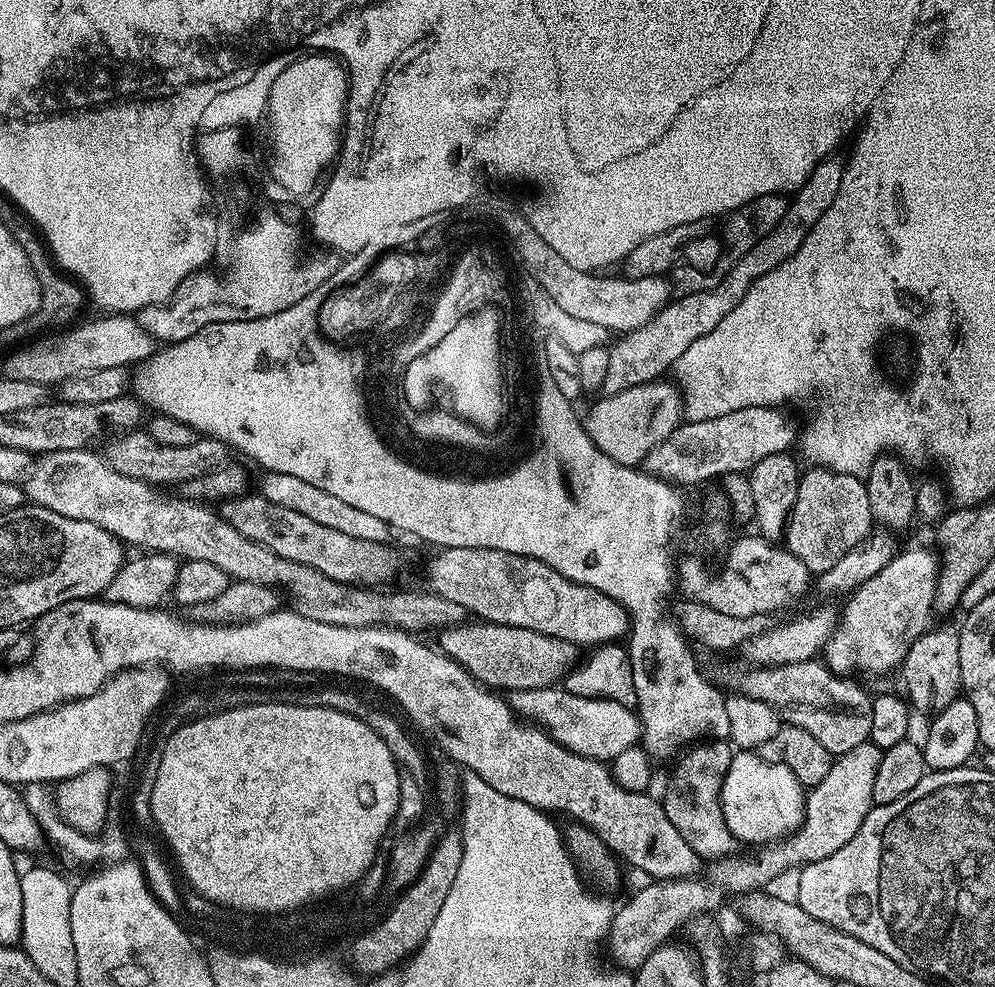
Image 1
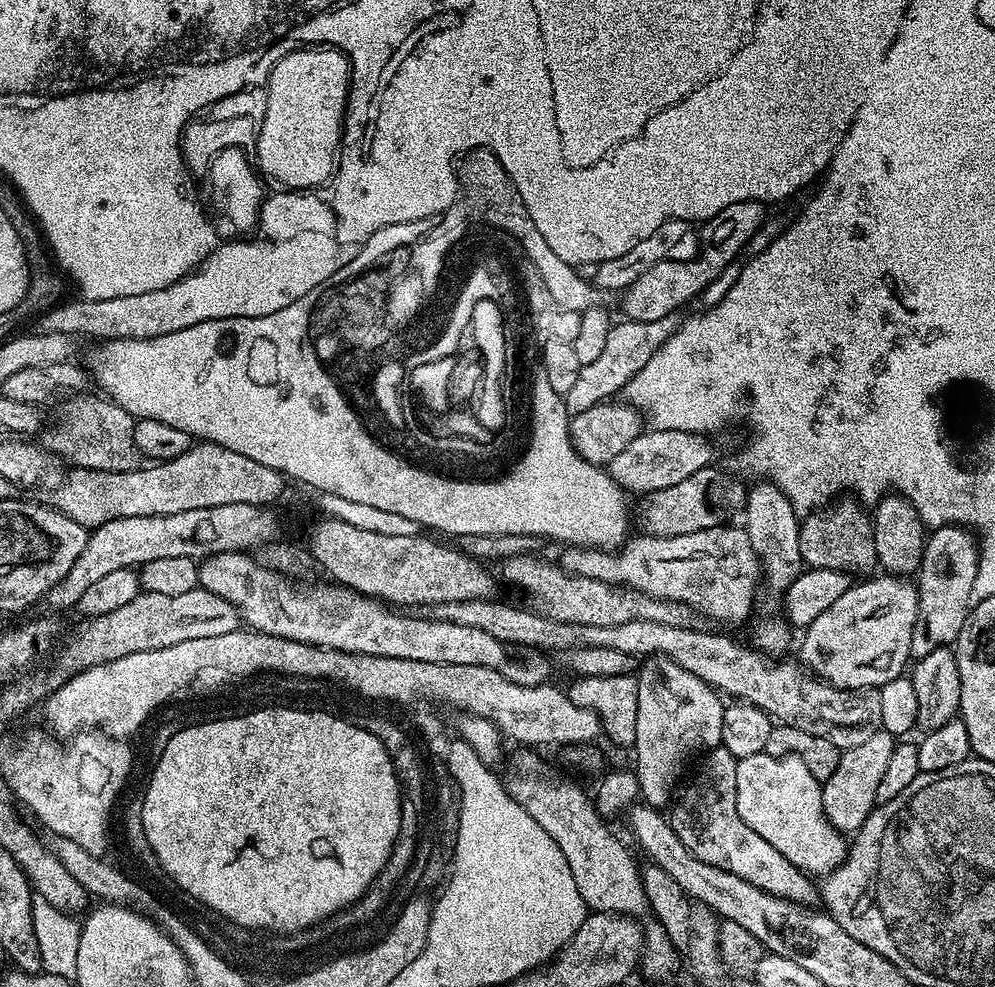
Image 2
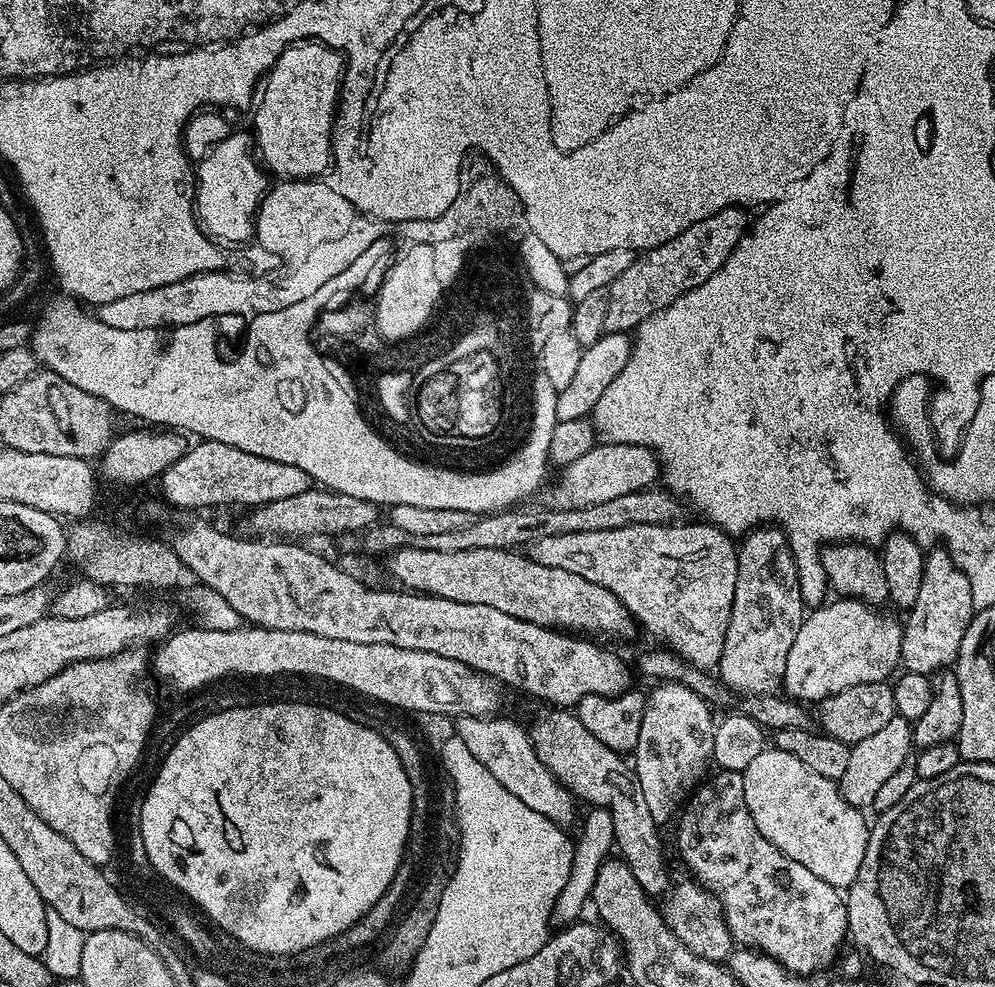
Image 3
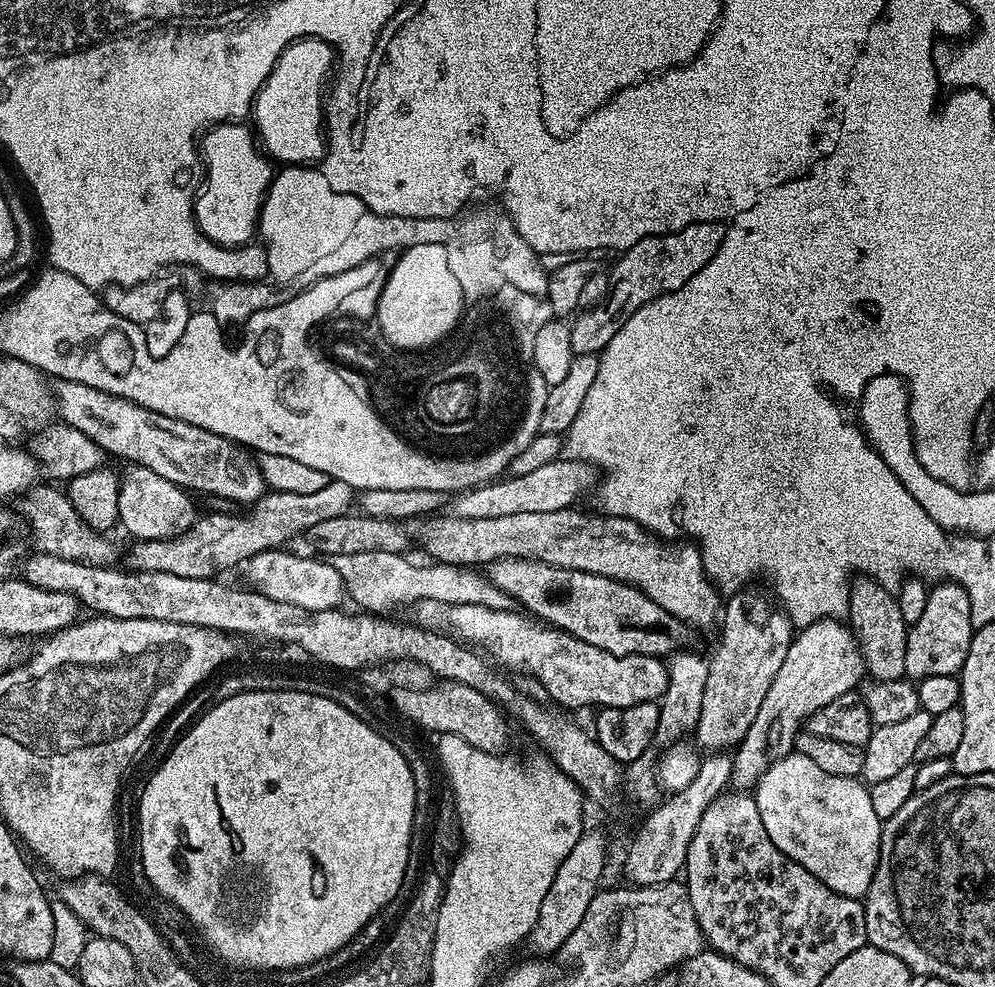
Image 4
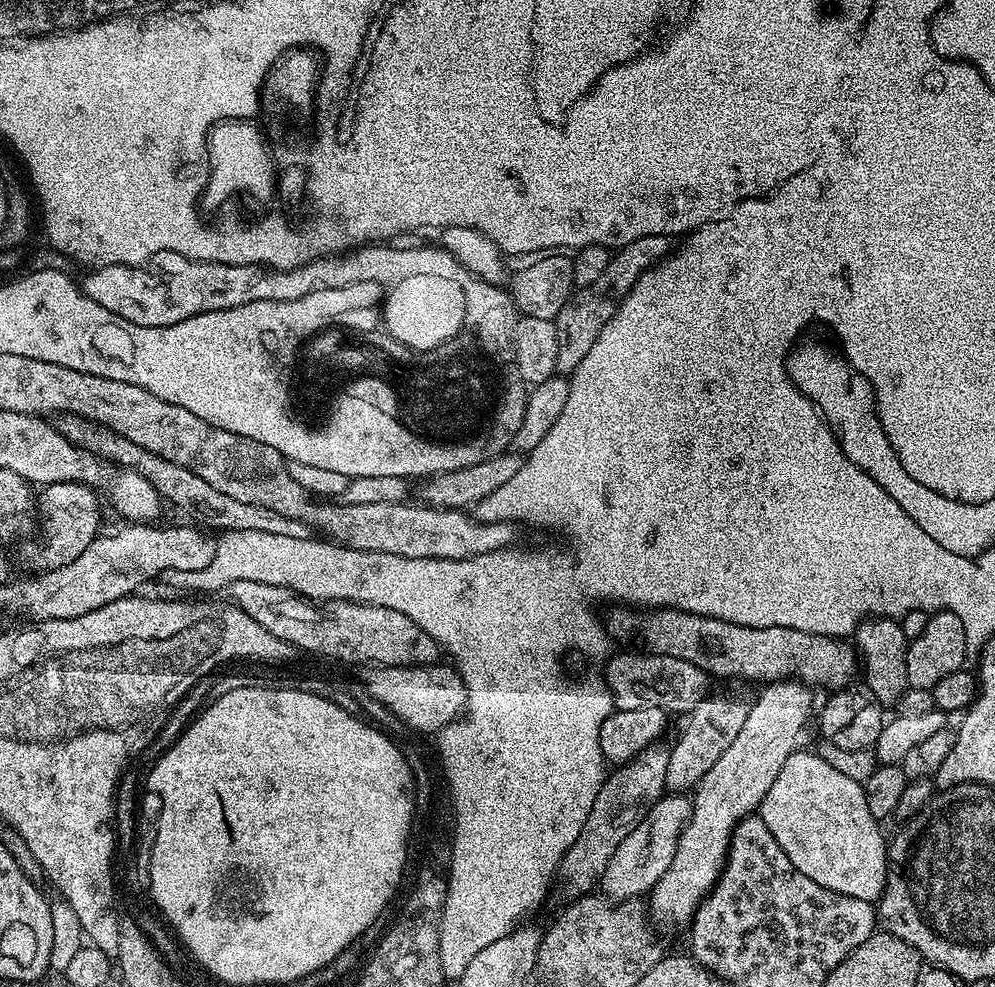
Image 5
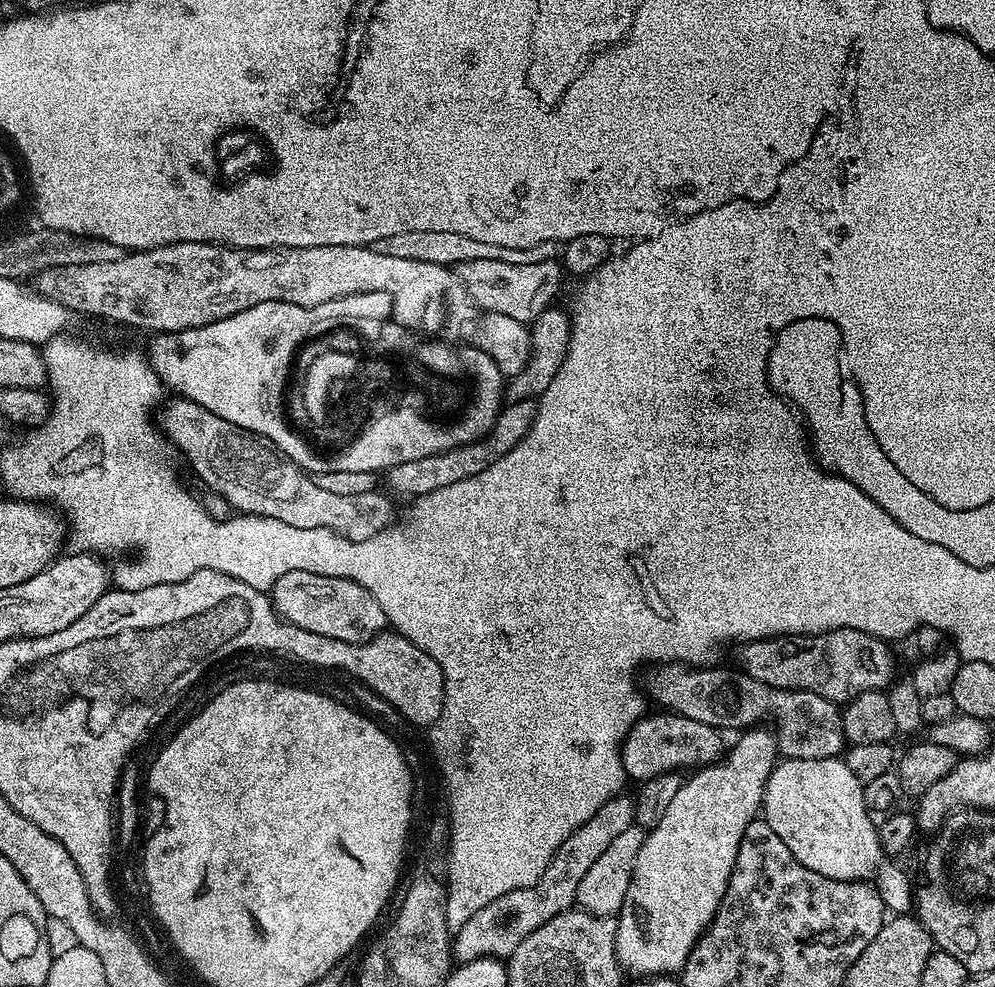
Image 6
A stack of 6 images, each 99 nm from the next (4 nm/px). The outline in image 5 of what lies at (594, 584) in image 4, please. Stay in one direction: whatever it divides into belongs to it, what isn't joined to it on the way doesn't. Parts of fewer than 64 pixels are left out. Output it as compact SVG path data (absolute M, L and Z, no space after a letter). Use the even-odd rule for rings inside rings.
M628 606L613 608L616 609L608 620L606 616L606 628L615 639L617 636L620 640L632 640L637 636L644 643L643 651L694 662L694 666L712 678L738 676L742 680L764 680L760 682L799 680L817 689L835 690L848 687L858 676L858 653L844 638L799 632L786 626L738 626L722 618L663 606L645 611L645 616L635 616L632 613L635 611Z

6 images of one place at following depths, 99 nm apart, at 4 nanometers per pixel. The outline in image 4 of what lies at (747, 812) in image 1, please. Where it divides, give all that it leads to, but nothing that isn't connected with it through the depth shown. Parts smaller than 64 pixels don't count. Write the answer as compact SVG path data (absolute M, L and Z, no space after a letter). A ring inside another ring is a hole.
M793 750L768 767L766 774L762 774L756 784L754 795L758 814L762 814L762 826L766 826L770 842L774 842L774 846L778 846L782 854L801 864L830 890L853 898L865 896L874 878L876 863L880 861L882 821L878 814L874 814L868 788L859 779L838 778L834 774L826 774L826 770L810 762L810 758Z

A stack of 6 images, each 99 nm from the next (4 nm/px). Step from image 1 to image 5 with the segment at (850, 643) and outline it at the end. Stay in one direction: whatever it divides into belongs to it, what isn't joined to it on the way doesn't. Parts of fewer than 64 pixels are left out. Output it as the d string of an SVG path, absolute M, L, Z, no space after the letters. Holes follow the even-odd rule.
M778 680L769 683L760 692L760 697L751 701L748 713L746 714L746 723L742 730L734 737L734 743L723 752L722 758L710 766L710 770L700 779L700 783L694 789L694 795L691 797L692 813L688 819L688 824L682 830L678 838L678 846L674 850L674 860L670 862L670 868L662 878L653 886L650 895L647 897L646 904L650 909L650 916L653 921L661 920L664 924L684 924L687 925L690 920L689 913L696 912L698 906L703 904L705 893L703 891L692 893L692 883L696 880L696 871L700 864L708 871L708 877L705 878L705 889L712 889L716 880L724 871L724 859L728 857L728 843L732 841L732 832L740 821L753 815L759 809L761 802L766 798L766 790L774 786L778 779L778 774L782 766L786 766L786 758L798 750L796 744L800 740L800 731L804 728L804 723L808 720L808 715L813 715L814 704L812 708L813 689L807 684L801 684L799 680ZM649 899L649 900L648 900ZM675 908L688 908L689 912L675 912Z

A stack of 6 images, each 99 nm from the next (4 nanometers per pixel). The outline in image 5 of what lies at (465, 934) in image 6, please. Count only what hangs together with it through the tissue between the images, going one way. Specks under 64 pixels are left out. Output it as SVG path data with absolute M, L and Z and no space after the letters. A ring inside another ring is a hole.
M657 742L642 750L632 760L613 767L607 773L602 790L582 826L582 834L566 850L560 860L558 880L564 883L564 892L568 898L589 895L599 885L600 876L606 870L614 850L622 846L626 834L638 827L648 816L648 811L665 795L666 764L668 748Z

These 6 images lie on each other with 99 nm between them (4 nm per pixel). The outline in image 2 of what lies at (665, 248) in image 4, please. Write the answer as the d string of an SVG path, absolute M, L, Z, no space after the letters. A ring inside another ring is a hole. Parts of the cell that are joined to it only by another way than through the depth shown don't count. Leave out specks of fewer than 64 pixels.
M758 200L734 202L734 206L726 206L709 220L703 221L700 236L704 239L704 249L700 256L693 260L676 260L669 258L658 262L658 266L650 266L638 282L634 282L622 293L624 299L624 316L634 322L658 322L662 318L679 313L683 304L695 301L701 292L705 292L727 268L733 267L736 255L747 249L748 242L755 232L760 231L765 223L765 205Z

